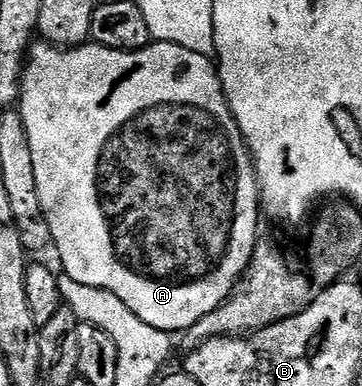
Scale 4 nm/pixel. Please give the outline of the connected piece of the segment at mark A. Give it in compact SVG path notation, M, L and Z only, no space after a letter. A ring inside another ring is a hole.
M39 42L30 49L25 60L18 108L23 115L22 127L27 129L26 151L29 153L29 172L31 168L35 199L51 230L53 248L59 251L65 275L73 278L73 282L97 286L101 290L117 294L117 298L121 298L121 302L125 302L125 306L129 306L129 310L133 310L133 314L137 314L141 322L149 322L149 326L153 326L156 332L168 334L186 333L198 320L205 318L205 314L217 310L217 306L230 298L231 291L251 264L256 244L261 240L261 199L255 162L251 159L247 141L243 139L231 113L227 95L223 93L219 81L219 69L212 57L162 42L152 42L136 52L109 50L94 42L64 49Z

